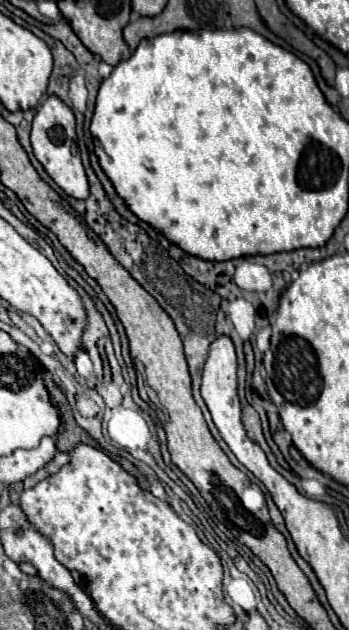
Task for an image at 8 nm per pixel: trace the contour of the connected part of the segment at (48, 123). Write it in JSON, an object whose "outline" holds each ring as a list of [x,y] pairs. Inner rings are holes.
{"outline":[[[45,97],[43,105],[37,109],[31,129],[31,147],[37,161],[43,165],[47,175],[73,199],[87,199],[89,197],[89,183],[85,169],[81,165],[81,155],[77,149],[77,135],[75,135],[75,117],[73,111],[59,101],[57,97]]]}

